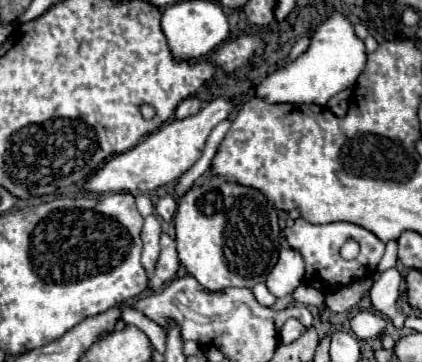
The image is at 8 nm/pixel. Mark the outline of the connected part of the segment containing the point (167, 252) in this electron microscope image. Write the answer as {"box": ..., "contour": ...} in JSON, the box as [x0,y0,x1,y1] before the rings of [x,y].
{"box":[150,232,178,288],"contour":[[[162,232],[160,234],[160,258],[158,258],[158,264],[156,264],[156,272],[154,276],[150,278],[150,288],[160,288],[164,286],[166,282],[170,282],[174,276],[176,276],[176,270],[178,270],[178,252],[176,252],[176,240]]]}

